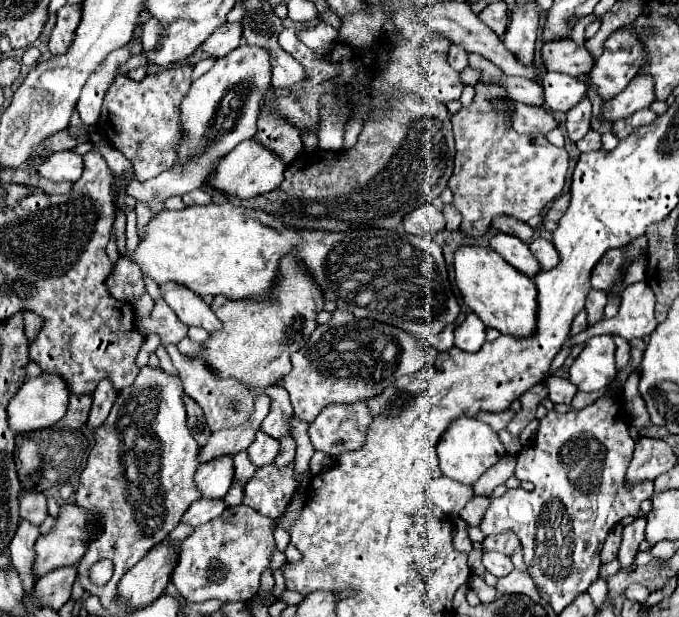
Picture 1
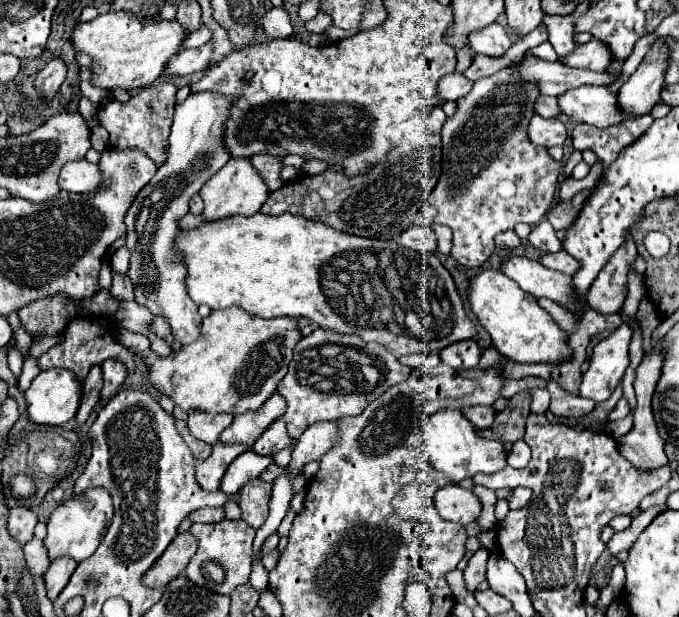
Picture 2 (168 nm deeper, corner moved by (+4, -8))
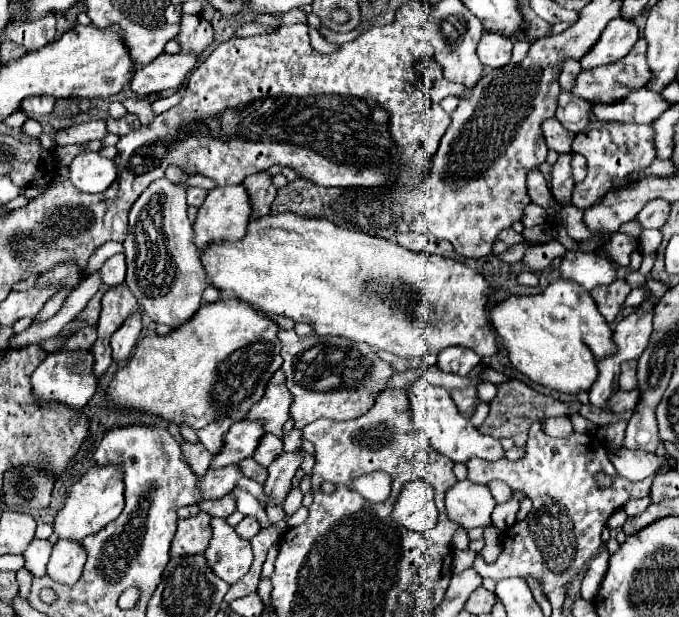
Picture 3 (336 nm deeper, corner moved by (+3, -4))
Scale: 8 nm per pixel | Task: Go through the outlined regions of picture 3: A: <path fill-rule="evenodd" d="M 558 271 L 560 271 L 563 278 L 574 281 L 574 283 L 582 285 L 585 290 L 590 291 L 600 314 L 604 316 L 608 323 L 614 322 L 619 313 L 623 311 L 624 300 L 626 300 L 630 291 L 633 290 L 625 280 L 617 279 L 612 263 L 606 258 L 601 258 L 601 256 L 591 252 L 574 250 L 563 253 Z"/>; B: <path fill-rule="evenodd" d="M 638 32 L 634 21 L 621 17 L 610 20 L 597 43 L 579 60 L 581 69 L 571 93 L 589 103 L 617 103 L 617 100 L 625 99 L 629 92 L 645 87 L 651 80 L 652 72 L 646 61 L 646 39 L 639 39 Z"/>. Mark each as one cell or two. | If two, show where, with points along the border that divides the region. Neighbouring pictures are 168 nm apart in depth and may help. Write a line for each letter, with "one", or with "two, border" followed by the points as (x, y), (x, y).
A: two, border (616, 279), (604, 286), (595, 286), (590, 291)
B: two, border (639, 39), (629, 52), (616, 61), (581, 69)

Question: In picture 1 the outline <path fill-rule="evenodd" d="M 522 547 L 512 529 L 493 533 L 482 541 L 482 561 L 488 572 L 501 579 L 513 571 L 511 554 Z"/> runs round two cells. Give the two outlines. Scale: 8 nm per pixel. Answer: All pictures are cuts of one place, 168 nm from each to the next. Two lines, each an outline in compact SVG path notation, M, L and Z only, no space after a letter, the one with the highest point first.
M512 529L501 533L493 533L482 541L482 553L485 551L496 551L510 557L515 550L521 547L521 541L519 541L517 533L513 532Z
M485 551L482 553L482 561L488 572L499 579L513 571L514 565L511 558L501 552Z

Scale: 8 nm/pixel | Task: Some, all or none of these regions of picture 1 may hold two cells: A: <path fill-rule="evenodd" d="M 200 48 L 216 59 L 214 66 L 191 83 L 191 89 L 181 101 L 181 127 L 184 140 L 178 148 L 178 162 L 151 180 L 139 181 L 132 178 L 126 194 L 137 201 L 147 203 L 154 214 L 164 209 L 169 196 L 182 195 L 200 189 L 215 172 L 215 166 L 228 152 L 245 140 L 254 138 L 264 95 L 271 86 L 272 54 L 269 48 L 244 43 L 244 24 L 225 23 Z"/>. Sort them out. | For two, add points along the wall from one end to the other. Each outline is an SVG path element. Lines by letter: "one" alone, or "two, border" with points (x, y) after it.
A: two, border (243, 43), (224, 56), (215, 58)

